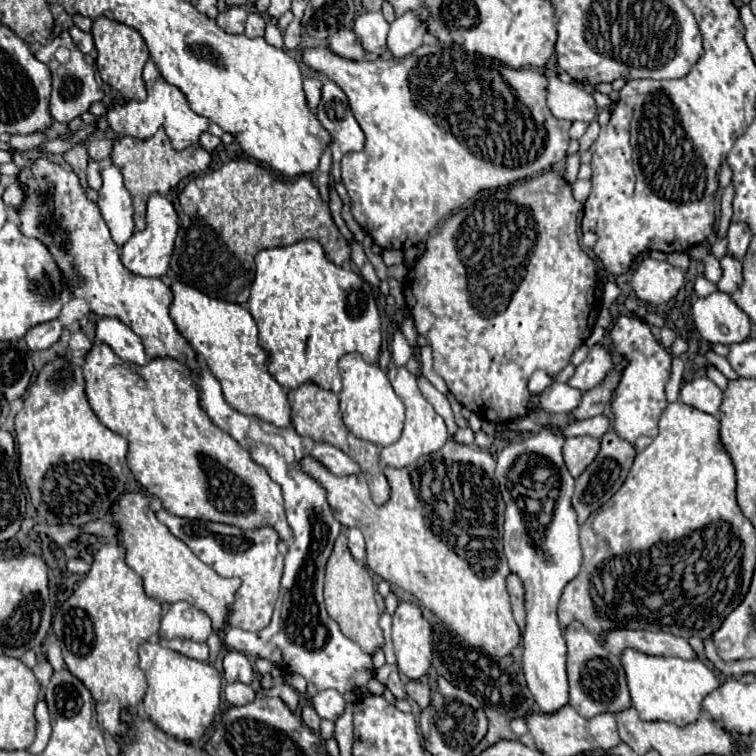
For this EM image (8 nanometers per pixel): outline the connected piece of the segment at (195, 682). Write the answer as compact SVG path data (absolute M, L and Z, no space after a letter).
M157 642L141 644L141 670L147 676L149 690L143 698L147 716L177 740L199 740L211 726L221 704L221 676L209 662L187 658Z

